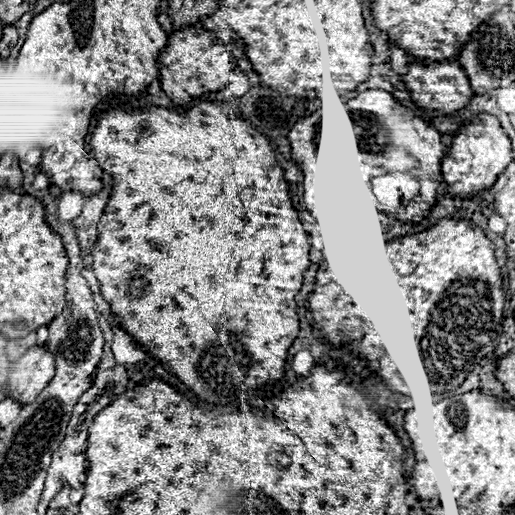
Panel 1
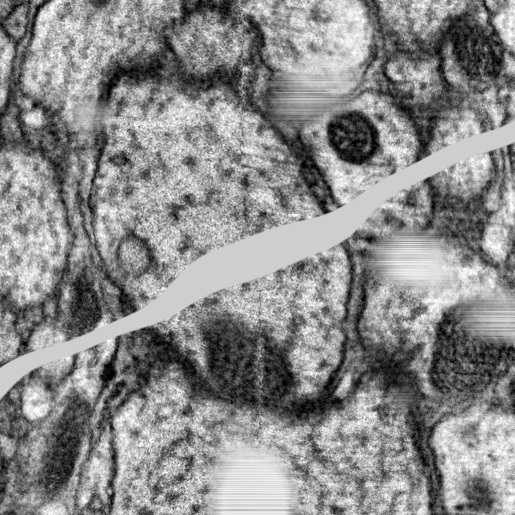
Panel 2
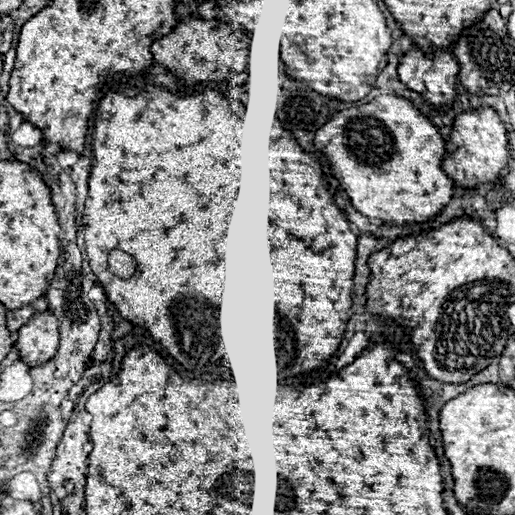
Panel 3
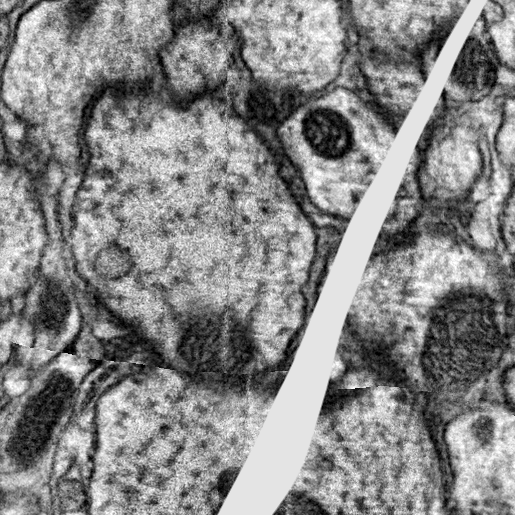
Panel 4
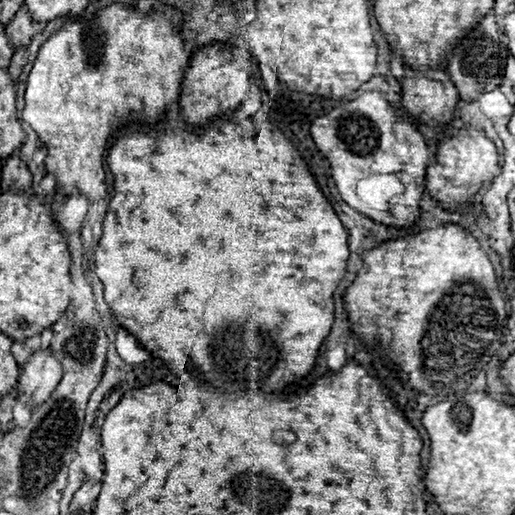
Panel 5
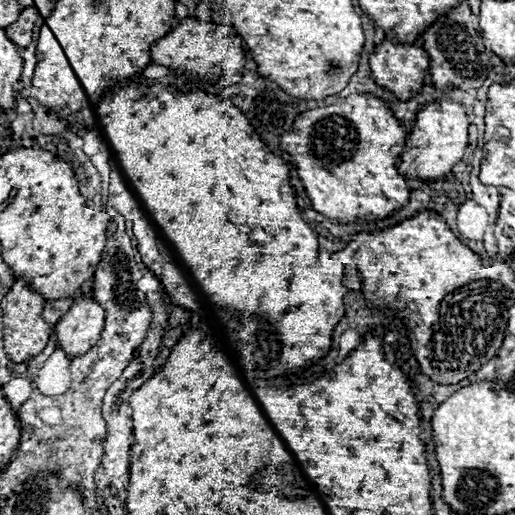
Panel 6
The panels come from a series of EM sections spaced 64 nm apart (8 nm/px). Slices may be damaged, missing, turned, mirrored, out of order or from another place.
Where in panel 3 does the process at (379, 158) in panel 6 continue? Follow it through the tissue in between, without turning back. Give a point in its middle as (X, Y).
(387, 156)

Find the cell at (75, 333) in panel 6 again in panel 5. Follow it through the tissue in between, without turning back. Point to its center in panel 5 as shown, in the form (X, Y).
(41, 376)

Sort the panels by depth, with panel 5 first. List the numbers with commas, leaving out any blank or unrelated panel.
5, 1, 4, 2, 3, 6

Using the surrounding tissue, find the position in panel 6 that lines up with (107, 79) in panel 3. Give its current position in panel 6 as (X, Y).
(107, 85)

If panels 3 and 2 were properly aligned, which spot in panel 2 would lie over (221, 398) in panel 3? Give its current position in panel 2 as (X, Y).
(248, 417)

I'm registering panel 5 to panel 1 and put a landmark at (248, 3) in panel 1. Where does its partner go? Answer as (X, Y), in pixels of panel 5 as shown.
(261, 21)

